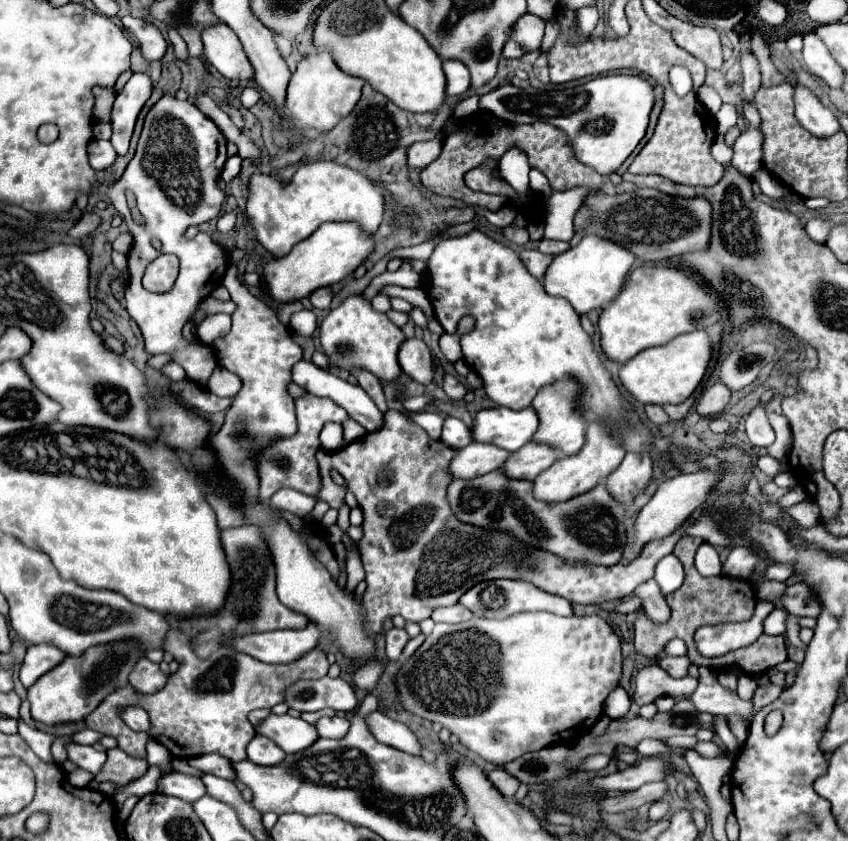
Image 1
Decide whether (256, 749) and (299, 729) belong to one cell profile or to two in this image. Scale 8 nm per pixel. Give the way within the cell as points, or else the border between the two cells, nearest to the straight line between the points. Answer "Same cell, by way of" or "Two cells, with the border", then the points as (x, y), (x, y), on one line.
Two cells, with the border (257, 732), (260, 735), (265, 735), (268, 739), (273, 740), (273, 742), (275, 742), (275, 744), (277, 744), (279, 748), (282, 748), (288, 755)

